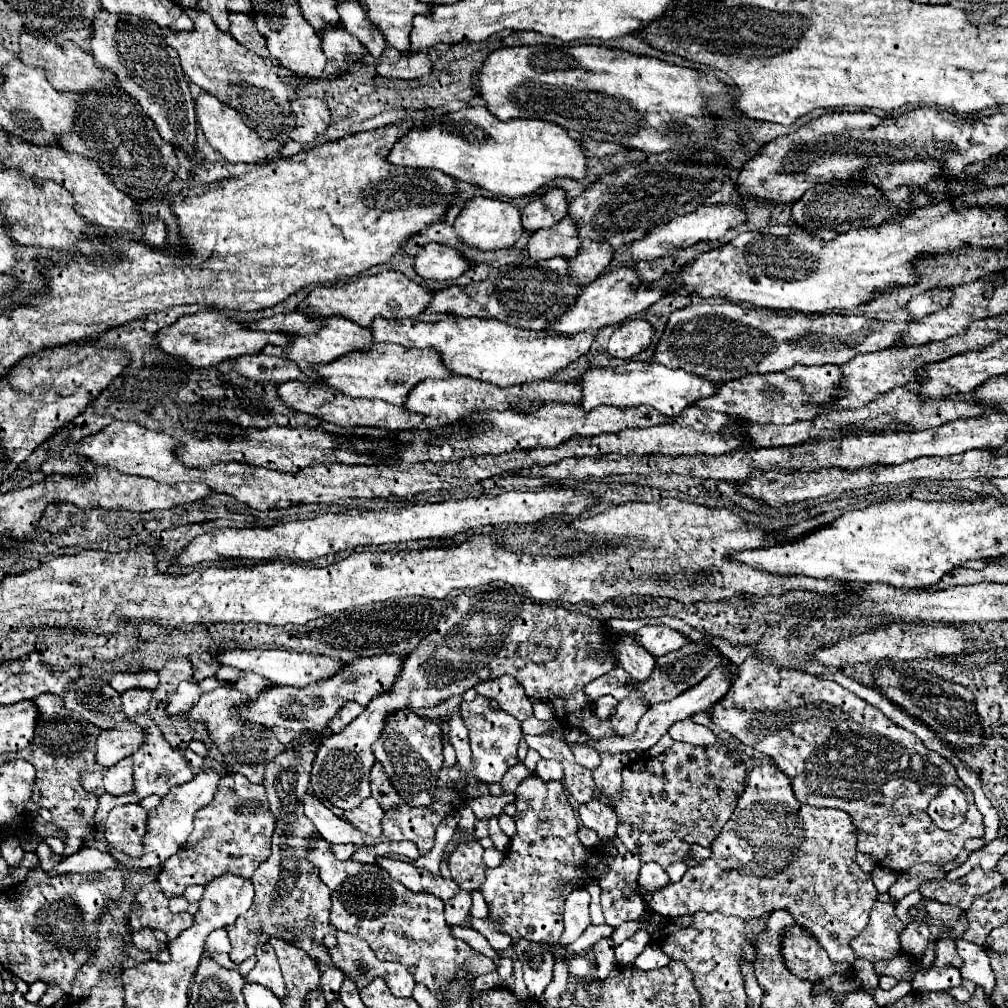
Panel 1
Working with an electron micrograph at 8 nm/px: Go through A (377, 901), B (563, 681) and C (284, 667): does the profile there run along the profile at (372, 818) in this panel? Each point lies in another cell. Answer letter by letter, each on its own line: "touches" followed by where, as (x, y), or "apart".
A: apart
B: touches (358, 804)
C: apart

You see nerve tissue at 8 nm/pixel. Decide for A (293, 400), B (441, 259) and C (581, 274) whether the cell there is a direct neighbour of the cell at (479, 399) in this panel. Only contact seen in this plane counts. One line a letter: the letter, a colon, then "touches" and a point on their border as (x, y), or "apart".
A: touches (415, 413)
B: apart
C: apart

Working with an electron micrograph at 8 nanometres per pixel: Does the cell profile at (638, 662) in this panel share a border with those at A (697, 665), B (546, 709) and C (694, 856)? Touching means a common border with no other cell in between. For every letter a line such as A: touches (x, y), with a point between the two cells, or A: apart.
A: touches (651, 674)
B: apart
C: apart

